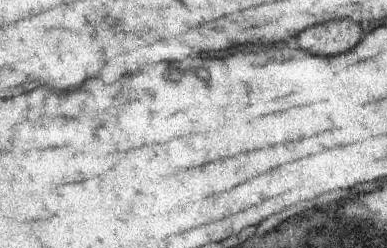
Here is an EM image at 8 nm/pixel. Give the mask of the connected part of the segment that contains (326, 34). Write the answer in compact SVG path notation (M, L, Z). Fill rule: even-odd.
M339 20L339 22L325 22L323 26L313 26L311 30L307 30L307 34L299 34L297 44L299 48L312 55L335 56L353 49L359 40L361 40L361 26L353 24L351 20Z

